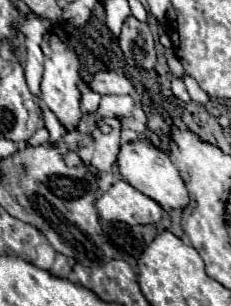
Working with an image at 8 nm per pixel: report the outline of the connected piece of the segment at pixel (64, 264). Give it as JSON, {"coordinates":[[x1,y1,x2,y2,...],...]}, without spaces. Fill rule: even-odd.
{"coordinates":[[57,254,55,264,53,264,53,268,51,268,51,274,59,276,59,278,67,278,73,266,75,266,75,260,73,260,73,258,63,256,63,254]]}

